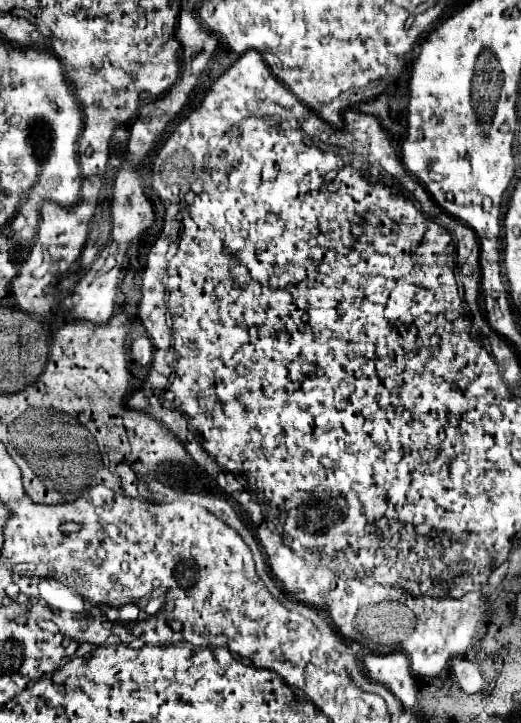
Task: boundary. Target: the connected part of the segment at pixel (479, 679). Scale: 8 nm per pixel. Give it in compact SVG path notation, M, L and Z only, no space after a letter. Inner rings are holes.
M456 657L456 659L452 661L450 673L452 673L452 677L458 681L458 687L460 687L464 693L468 693L468 695L478 693L478 691L484 687L482 671L480 671L480 667L478 667L474 661Z

